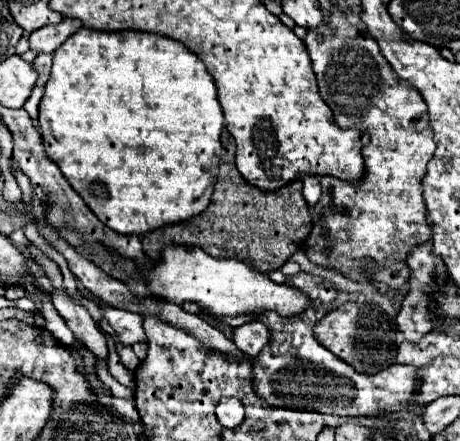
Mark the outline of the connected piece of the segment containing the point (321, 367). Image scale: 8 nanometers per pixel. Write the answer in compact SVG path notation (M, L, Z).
M300 271L286 279L286 285L298 289L310 299L310 307L304 313L280 317L278 313L264 311L260 315L240 315L240 317L216 317L210 311L202 309L204 317L212 317L224 325L246 325L250 321L260 321L270 331L270 343L258 353L252 361L252 389L264 399L270 407L282 409L298 409L298 411L318 411L340 417L372 417L372 415L388 415L400 411L410 403L416 389L416 367L412 365L390 365L376 375L360 375L348 363L340 361L334 353L324 349L314 339L314 325L328 311L332 311L332 303L336 299L336 289L330 283L316 283L312 275Z

